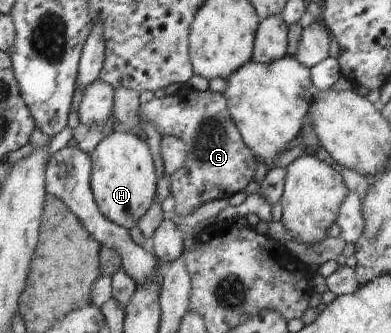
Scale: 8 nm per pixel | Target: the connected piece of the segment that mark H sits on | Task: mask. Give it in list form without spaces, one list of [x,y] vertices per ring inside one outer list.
[[[113,132],[103,138],[93,153],[90,187],[102,216],[127,230],[136,226],[152,205],[156,191],[156,168],[145,138],[128,132]]]

